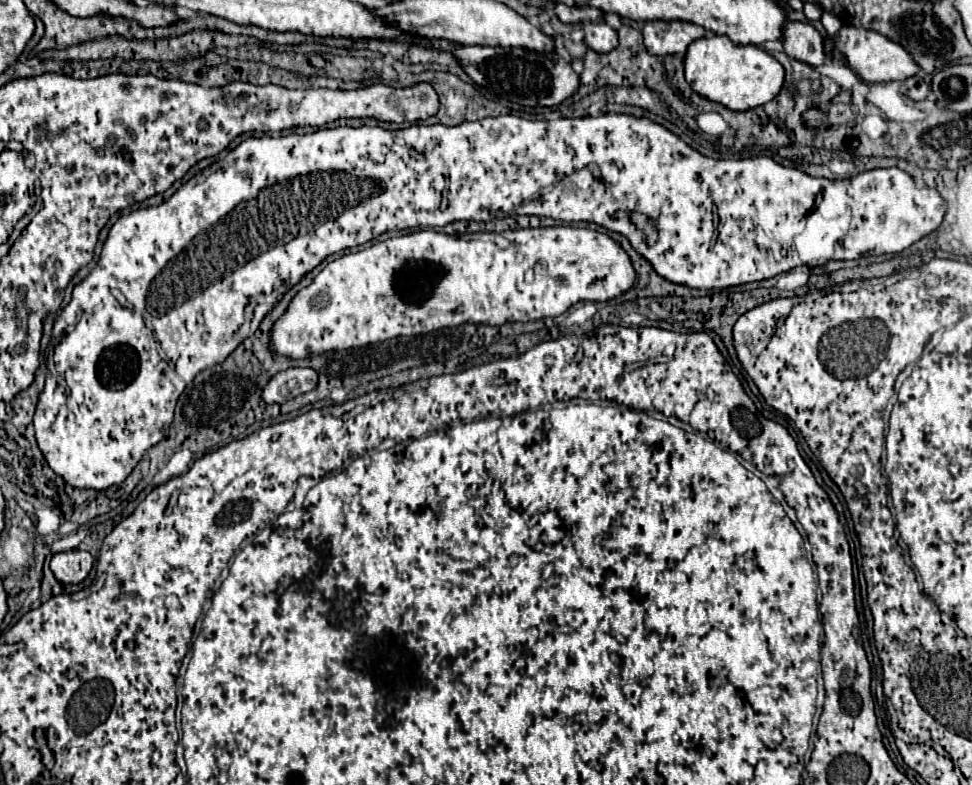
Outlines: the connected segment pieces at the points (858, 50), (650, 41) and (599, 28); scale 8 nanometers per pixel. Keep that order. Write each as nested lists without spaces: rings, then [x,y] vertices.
[[[843,25],[839,37],[833,41],[827,39],[827,51],[839,51],[847,57],[853,71],[867,83],[889,83],[889,81],[905,81],[921,71],[921,67],[915,63],[915,59],[909,55],[909,51],[891,41],[889,37],[873,31],[873,29],[859,29],[853,25]]]
[[[647,21],[643,37],[651,55],[675,55],[685,53],[697,37],[705,37],[705,29],[687,21]]]
[[[603,21],[585,25],[585,43],[597,53],[609,53],[619,45],[617,41],[617,31],[607,27]]]

